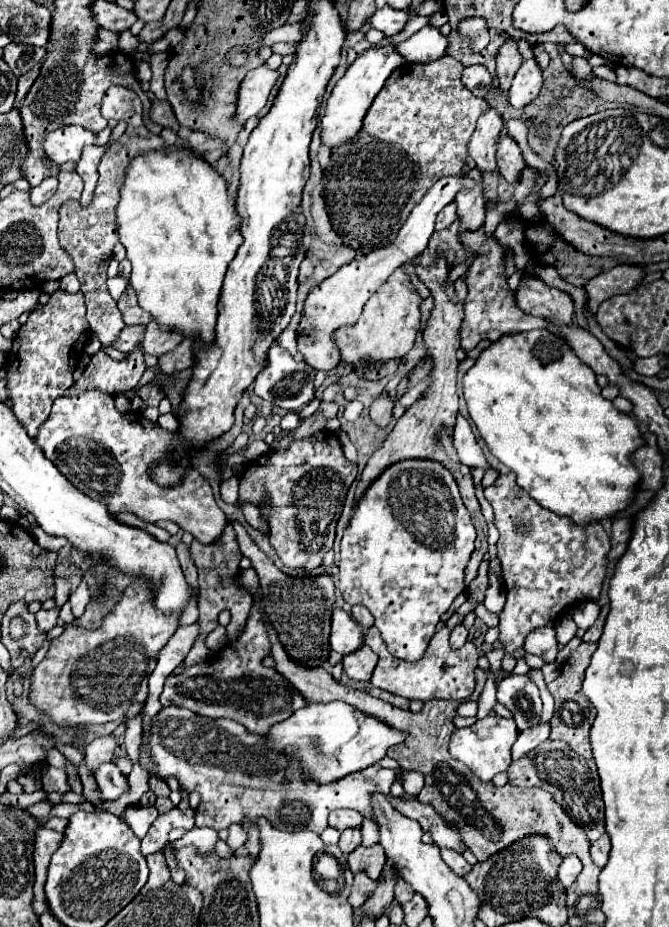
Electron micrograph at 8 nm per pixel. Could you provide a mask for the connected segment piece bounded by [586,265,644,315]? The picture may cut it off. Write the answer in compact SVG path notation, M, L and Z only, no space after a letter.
M618 265L606 273L596 275L594 279L590 279L590 283L586 285L588 291L588 309L592 315L596 315L600 303L604 303L606 299L614 297L614 295L622 295L622 293L630 293L644 277L644 271L640 267L632 267L632 265Z

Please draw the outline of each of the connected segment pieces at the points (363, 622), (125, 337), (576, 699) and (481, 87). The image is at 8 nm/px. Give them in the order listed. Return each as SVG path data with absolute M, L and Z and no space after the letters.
M354 605L354 607L352 607L352 619L354 619L360 627L364 627L364 629L368 629L368 627L374 625L374 617L372 617L370 611L368 611L366 607L362 607L362 605Z
M144 325L124 327L124 331L122 331L122 335L118 337L118 343L114 345L114 349L124 351L124 353L130 353L130 351L138 349L140 343L142 343L142 339L144 339L144 331L146 331Z
M580 643L580 647L564 663L560 677L554 679L552 683L548 683L548 691L552 693L552 697L556 701L554 717L550 719L550 725L552 725L550 739L566 741L570 745L570 749L574 749L576 753L580 753L582 757L588 757L588 759L592 757L592 749L590 749L590 741L588 741L588 731L590 731L590 727L594 723L596 709L588 701L588 697L582 693L582 679L584 679L586 667L590 665L594 649L596 649L596 643Z
M472 65L462 71L462 83L478 97L484 97L492 91L492 75L484 65Z

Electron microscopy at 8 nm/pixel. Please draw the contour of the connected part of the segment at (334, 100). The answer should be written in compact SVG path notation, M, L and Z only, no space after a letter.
M392 47L382 49L368 49L364 51L346 71L346 75L336 83L322 117L322 143L332 151L336 147L342 147L350 141L354 141L362 129L362 121L378 95L378 91L384 87L390 73L402 65L402 55L396 55Z

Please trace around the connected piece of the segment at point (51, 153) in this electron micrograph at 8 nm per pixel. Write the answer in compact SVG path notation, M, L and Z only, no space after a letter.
M67 125L56 129L56 131L50 131L44 137L42 147L54 163L62 165L64 161L78 161L82 147L92 145L96 137L96 133L92 133L83 127Z

